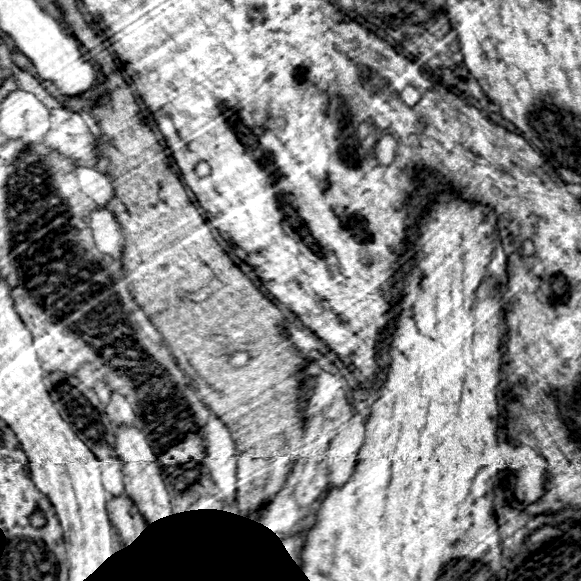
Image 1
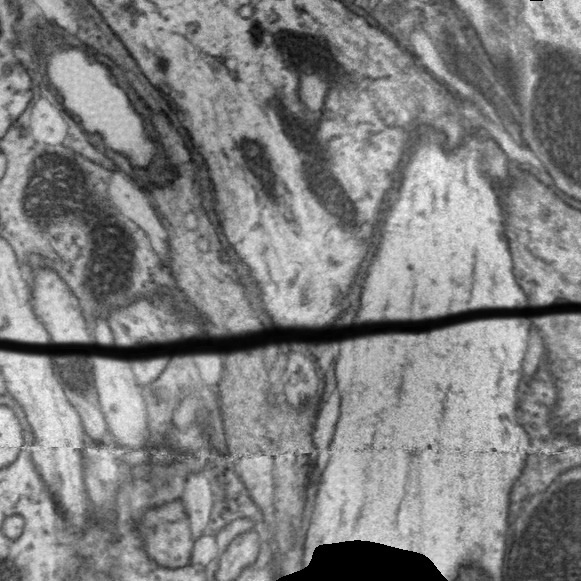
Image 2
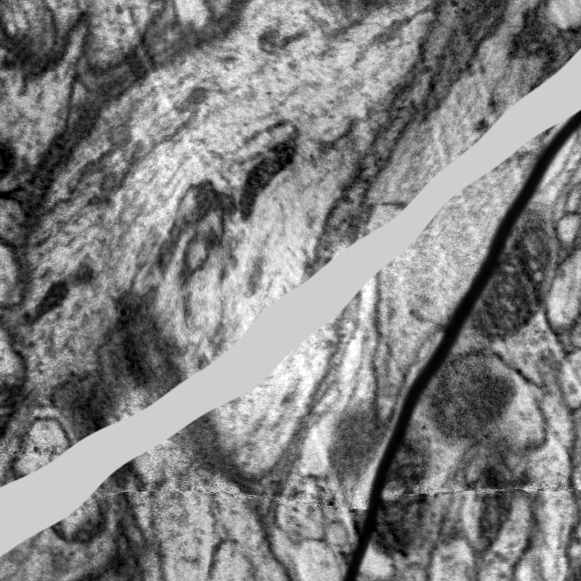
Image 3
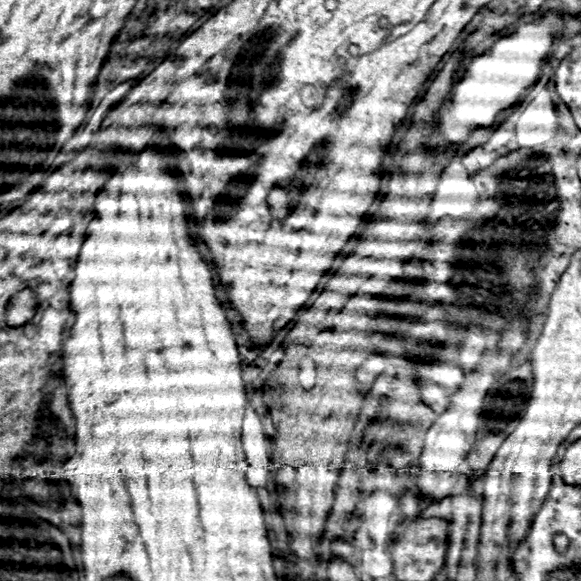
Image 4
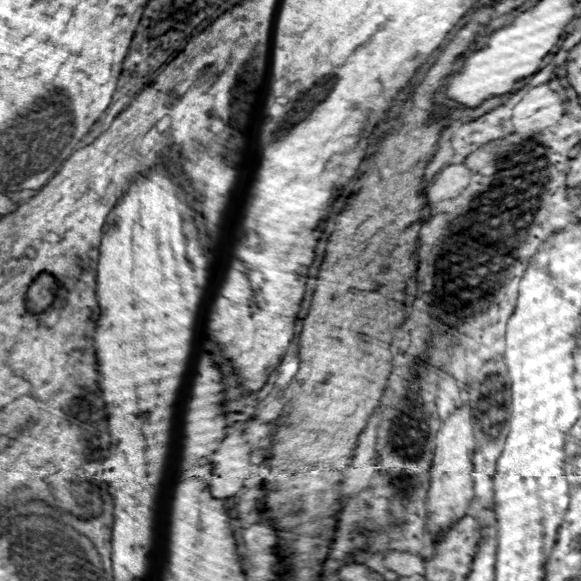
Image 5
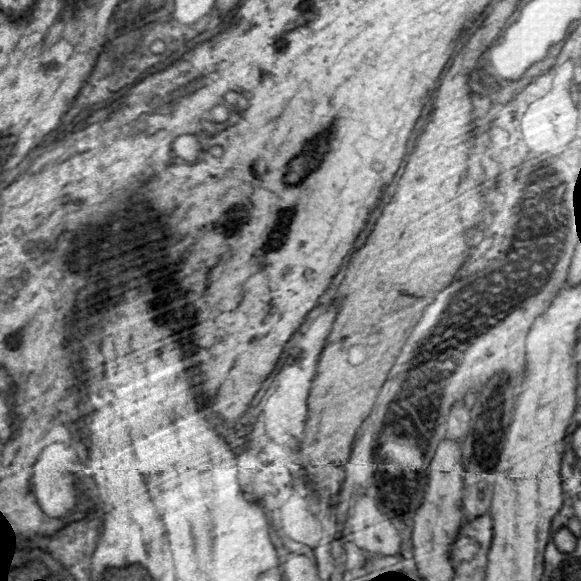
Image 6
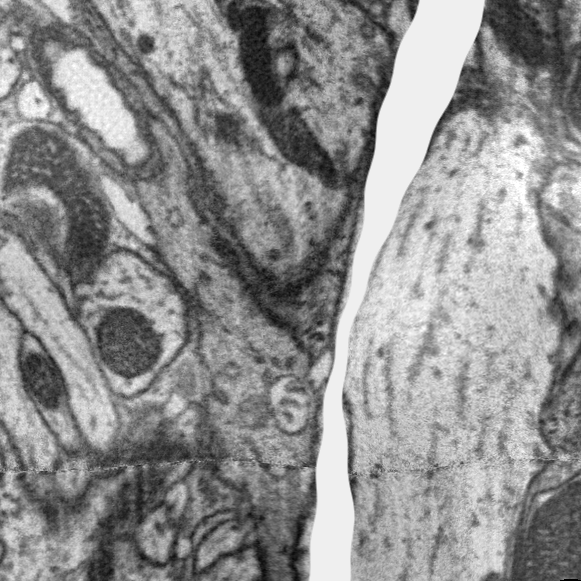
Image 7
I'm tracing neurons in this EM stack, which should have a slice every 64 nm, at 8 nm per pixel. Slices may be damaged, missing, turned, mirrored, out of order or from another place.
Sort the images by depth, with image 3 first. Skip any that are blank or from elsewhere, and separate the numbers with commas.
3, 6, 1, 5, 4, 2, 7

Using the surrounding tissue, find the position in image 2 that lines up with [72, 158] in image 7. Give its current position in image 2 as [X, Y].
[96, 178]

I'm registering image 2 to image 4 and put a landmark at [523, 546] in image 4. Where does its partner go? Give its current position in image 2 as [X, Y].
[51, 526]

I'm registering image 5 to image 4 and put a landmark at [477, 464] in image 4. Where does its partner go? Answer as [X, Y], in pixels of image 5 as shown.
[486, 466]

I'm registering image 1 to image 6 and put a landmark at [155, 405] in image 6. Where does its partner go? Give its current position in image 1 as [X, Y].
[431, 391]

